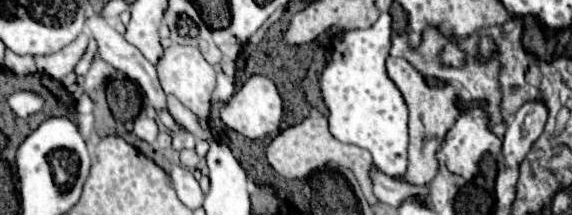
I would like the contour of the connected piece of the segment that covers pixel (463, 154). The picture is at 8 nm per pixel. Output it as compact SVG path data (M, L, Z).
M465 113L449 131L447 139L441 145L441 151L445 153L447 167L453 173L471 179L477 173L481 155L487 151L499 153L501 141L489 131L489 119L485 113L479 117Z

